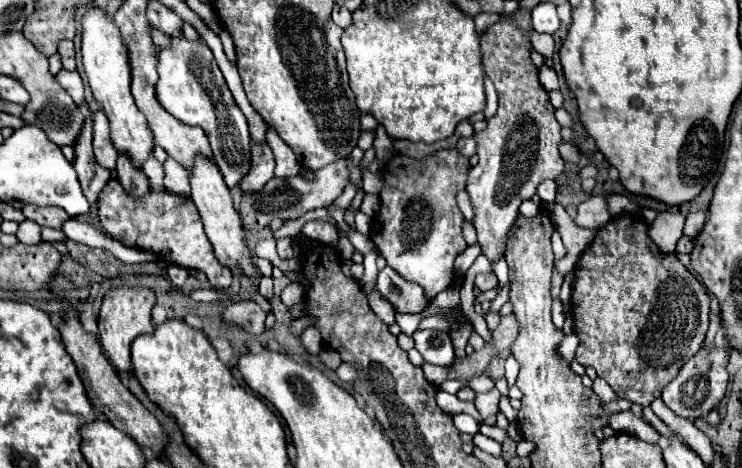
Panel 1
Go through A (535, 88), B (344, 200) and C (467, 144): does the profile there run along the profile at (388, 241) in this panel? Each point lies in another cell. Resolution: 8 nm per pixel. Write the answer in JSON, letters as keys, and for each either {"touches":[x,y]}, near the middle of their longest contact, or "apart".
{"A":{"touches":[467,178]},"B":"apart","C":{"touches":[461,153]}}

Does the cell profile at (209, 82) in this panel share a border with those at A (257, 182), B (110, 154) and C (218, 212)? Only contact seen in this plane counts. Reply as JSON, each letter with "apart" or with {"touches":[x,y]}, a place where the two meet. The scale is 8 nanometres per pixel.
{"A":{"touches":[250,164]},"B":"apart","C":{"touches":[220,173]}}

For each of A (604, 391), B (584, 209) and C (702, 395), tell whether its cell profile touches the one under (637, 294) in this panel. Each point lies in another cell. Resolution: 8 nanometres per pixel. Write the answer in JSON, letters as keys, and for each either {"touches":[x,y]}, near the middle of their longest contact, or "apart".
{"A":{"touches":[608,384]},"B":{"touches":[605,224]},"C":{"touches":[678,371]}}

